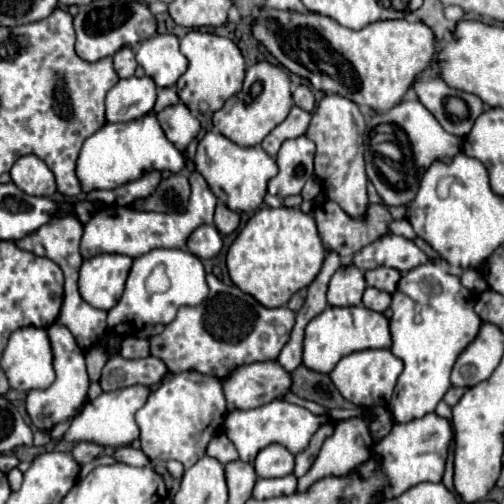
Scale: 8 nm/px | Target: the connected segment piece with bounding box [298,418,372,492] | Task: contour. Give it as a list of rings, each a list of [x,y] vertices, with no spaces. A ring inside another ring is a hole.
[[[350,418],[338,422],[334,434],[324,442],[314,466],[306,472],[306,476],[298,480],[298,490],[306,492],[316,480],[322,480],[324,476],[348,476],[348,472],[354,472],[360,464],[364,464],[364,460],[368,460],[370,450],[372,450],[372,438],[362,418]]]

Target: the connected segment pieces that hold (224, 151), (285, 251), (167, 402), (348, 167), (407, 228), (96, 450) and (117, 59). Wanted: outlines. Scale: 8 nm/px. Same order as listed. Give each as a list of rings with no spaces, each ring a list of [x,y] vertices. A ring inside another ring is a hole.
[[[216,130],[206,132],[206,136],[198,142],[194,166],[196,166],[196,172],[204,176],[214,196],[222,200],[230,210],[236,210],[236,212],[252,212],[260,208],[266,196],[266,184],[278,172],[274,158],[270,158],[260,146],[242,148]]]
[[[260,208],[240,230],[226,254],[226,266],[232,282],[246,294],[254,296],[266,308],[286,306],[290,296],[310,282],[322,268],[326,248],[318,236],[312,216],[298,208]]]
[[[192,370],[174,374],[160,388],[156,388],[148,402],[136,412],[142,452],[150,460],[178,460],[190,468],[206,454],[206,446],[222,428],[226,412],[226,398],[218,378]]]
[[[326,94],[312,114],[310,128],[306,136],[316,144],[314,172],[322,180],[322,188],[330,200],[336,200],[344,212],[350,216],[362,216],[368,206],[364,161],[364,136],[366,126],[364,116],[358,106],[338,94]],[[342,98],[342,100],[340,100]]]
[[[394,220],[394,222],[390,224],[390,230],[392,230],[394,234],[400,234],[400,236],[408,238],[408,240],[414,240],[414,238],[416,238],[416,232],[412,230],[412,226],[410,226],[408,220]]]
[[[78,442],[78,444],[74,446],[72,456],[74,456],[80,464],[86,464],[86,462],[92,462],[102,450],[104,450],[104,448],[102,448],[100,444],[96,444],[96,442]]]
[[[120,48],[120,52],[116,52],[112,60],[114,60],[114,70],[120,78],[130,78],[138,66],[132,48]]]

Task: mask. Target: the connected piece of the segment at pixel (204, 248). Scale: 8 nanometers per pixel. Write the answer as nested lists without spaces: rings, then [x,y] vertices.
[[[202,224],[188,238],[188,250],[200,258],[214,258],[222,250],[222,236],[214,224]]]

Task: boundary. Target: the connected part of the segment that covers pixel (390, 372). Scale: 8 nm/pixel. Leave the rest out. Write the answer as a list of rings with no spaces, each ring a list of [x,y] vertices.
[[[362,350],[344,356],[330,372],[330,378],[346,400],[350,400],[356,406],[370,408],[370,406],[388,406],[400,372],[402,372],[402,360],[396,358],[390,350]]]

